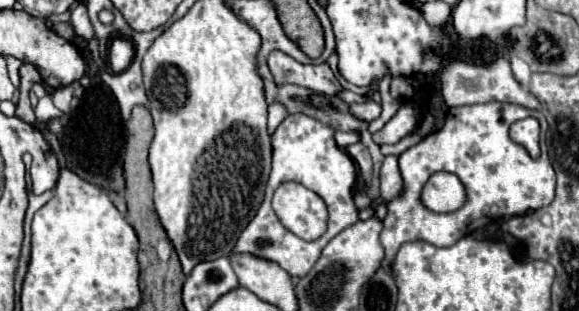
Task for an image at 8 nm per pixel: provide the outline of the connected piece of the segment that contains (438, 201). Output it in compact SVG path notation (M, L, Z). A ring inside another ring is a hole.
M437 172L425 184L421 200L429 210L434 212L452 212L465 202L465 188L455 174Z

